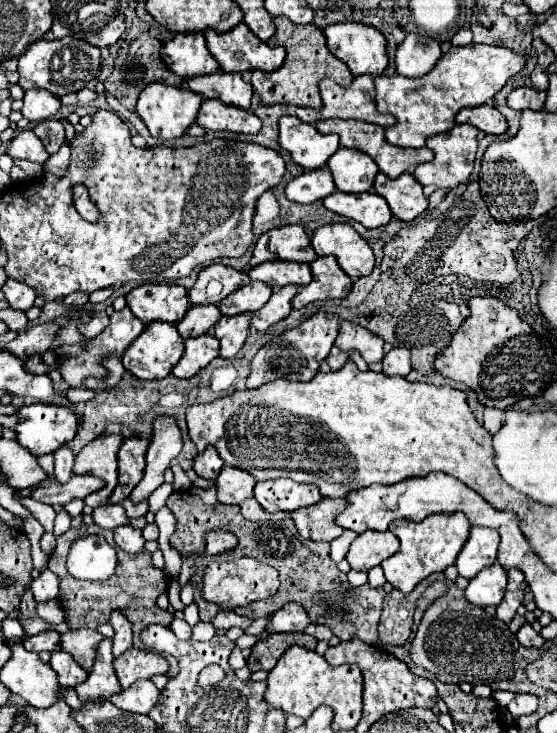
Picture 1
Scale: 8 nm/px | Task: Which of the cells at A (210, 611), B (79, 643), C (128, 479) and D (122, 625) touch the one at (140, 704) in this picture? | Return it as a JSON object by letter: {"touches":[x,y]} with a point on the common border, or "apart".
{"A":"apart","B":"apart","C":"apart","D":"apart"}

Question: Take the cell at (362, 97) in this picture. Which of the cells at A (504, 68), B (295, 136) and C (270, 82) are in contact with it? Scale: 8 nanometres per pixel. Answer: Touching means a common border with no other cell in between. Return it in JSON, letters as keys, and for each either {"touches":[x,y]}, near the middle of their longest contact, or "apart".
{"A":{"touches":[378,109]},"B":{"touches":[303,120]},"C":{"touches":[320,95]}}

